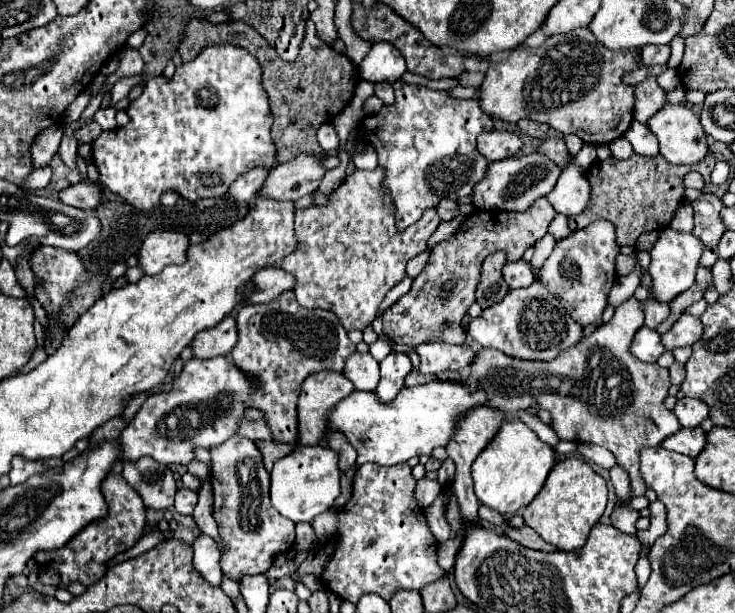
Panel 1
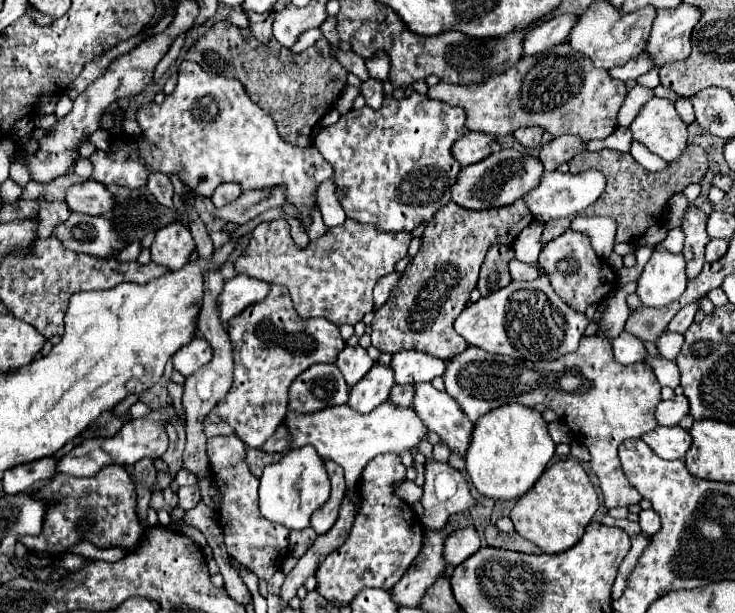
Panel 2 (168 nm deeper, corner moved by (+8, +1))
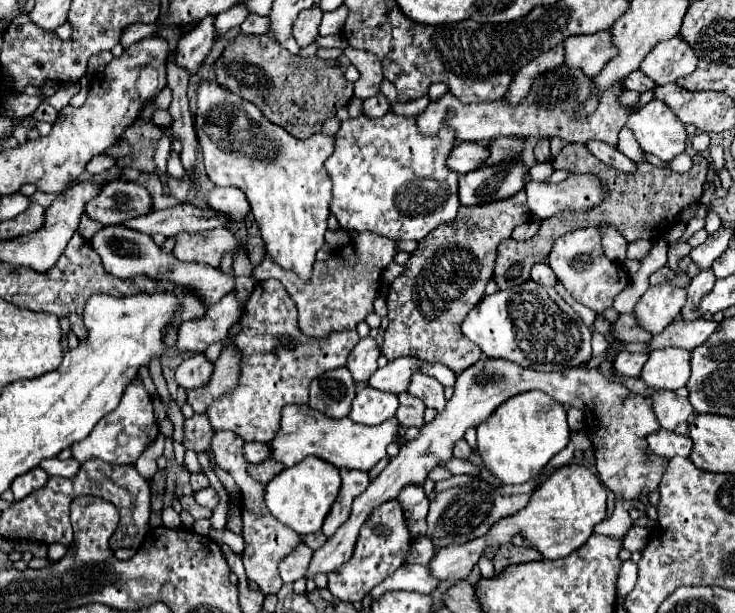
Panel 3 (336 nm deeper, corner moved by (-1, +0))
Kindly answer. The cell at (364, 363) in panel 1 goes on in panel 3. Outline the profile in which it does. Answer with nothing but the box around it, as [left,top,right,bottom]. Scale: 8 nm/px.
[347,337,379,383]

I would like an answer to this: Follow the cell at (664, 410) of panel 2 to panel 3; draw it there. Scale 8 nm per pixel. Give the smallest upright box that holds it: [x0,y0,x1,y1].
[651,391,693,431]

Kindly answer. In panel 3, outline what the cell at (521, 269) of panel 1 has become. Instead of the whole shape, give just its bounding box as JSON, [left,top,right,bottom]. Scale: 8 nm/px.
[531,263,557,287]

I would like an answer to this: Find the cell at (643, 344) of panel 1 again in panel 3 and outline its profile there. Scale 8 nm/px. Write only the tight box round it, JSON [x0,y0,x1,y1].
[613,353,647,377]

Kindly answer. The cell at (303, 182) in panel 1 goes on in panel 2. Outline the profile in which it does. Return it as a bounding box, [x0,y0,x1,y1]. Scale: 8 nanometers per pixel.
[216,188,284,224]

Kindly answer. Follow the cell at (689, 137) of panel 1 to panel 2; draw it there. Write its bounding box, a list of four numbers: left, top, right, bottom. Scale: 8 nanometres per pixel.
[630,98,688,162]

